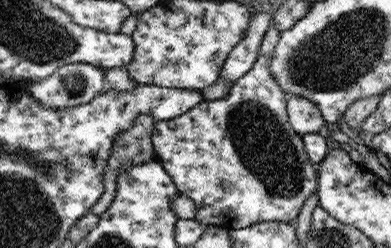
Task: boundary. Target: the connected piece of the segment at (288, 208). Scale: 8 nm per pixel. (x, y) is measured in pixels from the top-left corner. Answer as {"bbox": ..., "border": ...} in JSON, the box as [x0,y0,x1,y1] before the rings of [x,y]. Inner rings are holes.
{"bbox":[151,25,317,229],"border":[[[272,25],[266,31],[259,46],[259,57],[251,71],[234,83],[227,97],[215,101],[203,101],[189,112],[169,121],[156,121],[151,135],[157,161],[172,177],[180,194],[197,206],[195,220],[204,226],[223,229],[243,229],[265,221],[293,221],[301,215],[307,198],[317,189],[315,171],[310,157],[305,153],[305,142],[295,133],[289,119],[289,95],[271,76],[269,62],[281,31]]]}

